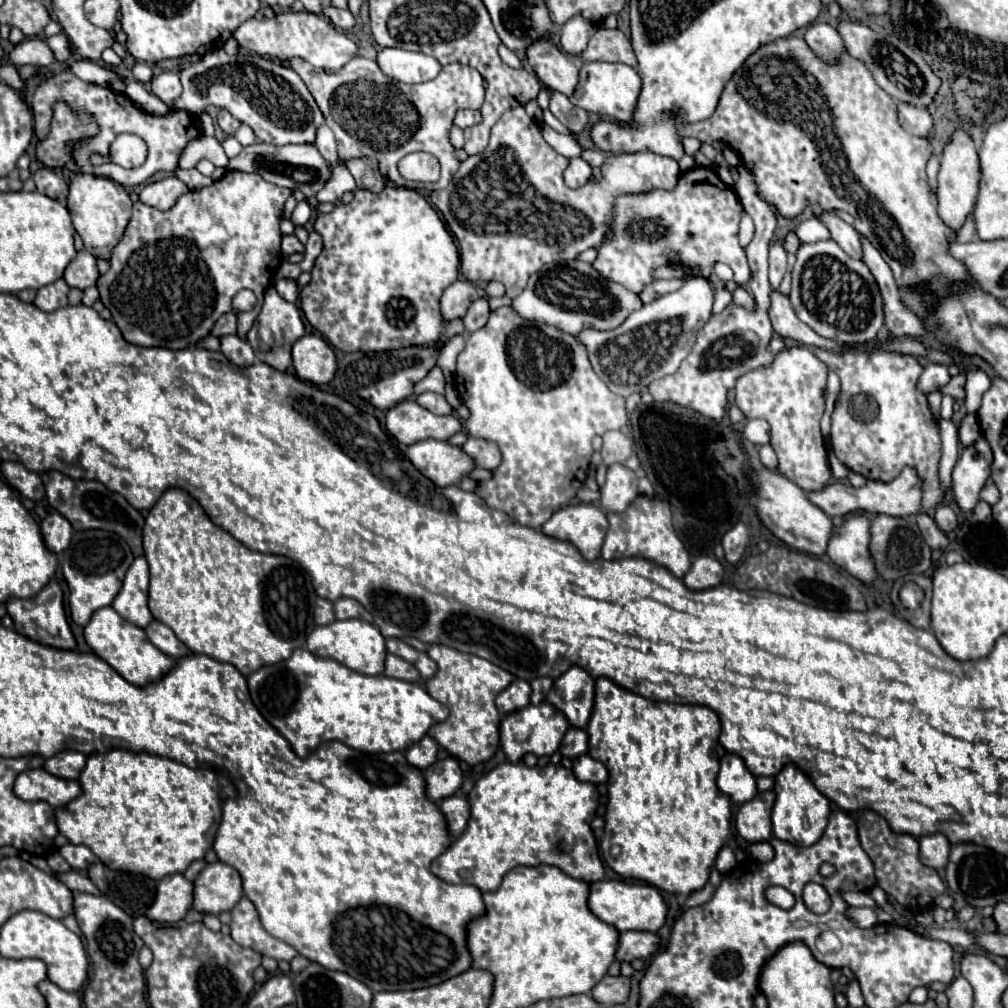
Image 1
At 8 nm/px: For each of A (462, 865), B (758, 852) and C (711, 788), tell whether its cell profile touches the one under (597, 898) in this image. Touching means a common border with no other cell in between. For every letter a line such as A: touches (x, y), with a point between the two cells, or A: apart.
A: touches (597, 880)
B: apart
C: touches (642, 881)

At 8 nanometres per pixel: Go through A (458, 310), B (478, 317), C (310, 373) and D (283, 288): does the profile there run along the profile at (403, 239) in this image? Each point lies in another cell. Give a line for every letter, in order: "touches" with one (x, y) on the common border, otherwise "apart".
A: touches (440, 299)
B: touches (464, 326)
C: touches (328, 341)
D: touches (299, 294)

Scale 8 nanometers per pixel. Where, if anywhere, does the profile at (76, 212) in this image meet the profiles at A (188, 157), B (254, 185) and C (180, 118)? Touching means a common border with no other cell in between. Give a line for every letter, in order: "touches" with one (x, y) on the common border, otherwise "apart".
A: apart
B: touches (124, 232)
C: touches (105, 176)

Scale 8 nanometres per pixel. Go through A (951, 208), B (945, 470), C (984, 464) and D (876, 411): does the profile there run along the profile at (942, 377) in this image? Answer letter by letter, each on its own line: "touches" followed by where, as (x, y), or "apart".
A: apart
B: apart
C: apart
D: touches (917, 382)

